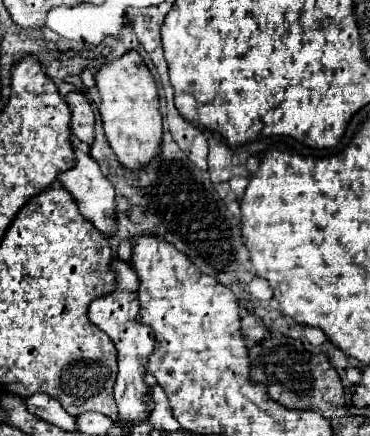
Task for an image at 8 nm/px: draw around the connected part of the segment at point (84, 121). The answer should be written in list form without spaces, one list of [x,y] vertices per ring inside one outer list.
[[[71,90],[65,96],[69,108],[71,108],[71,132],[81,140],[91,144],[93,142],[93,124],[95,124],[95,116],[93,116],[93,108],[87,102],[85,94],[79,90]]]

